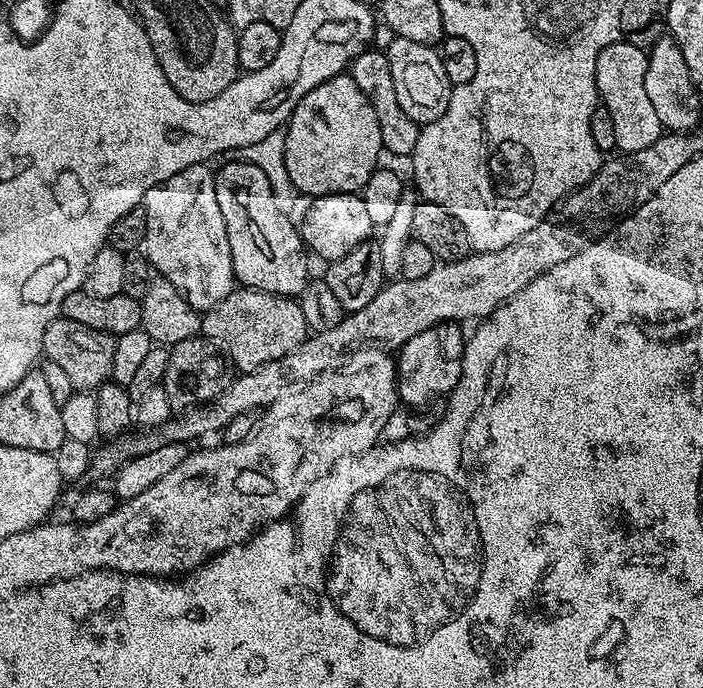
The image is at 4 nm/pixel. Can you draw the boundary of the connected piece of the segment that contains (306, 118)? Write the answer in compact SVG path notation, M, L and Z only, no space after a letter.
M341 74L330 78L326 82L322 82L322 86L314 86L314 90L310 90L310 94L306 94L306 98L302 98L302 102L298 102L298 106L292 111L292 116L288 119L283 138L284 161L286 162L286 170L288 171L288 177L292 182L293 189L297 193L305 192L308 198L329 196L330 194L338 194L339 192L359 193L363 189L364 183L370 178L370 174L375 172L381 163L380 156L382 157L384 146L382 134L378 130L378 114L374 114L374 106L370 106L370 98L366 98L366 94L362 94L362 90L358 88L358 82L354 82L351 74Z

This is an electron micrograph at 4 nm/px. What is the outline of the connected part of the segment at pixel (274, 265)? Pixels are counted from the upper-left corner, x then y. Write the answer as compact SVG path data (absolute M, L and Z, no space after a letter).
M232 158L229 164L215 169L214 190L218 194L218 206L222 210L222 219L226 222L226 238L230 238L230 258L234 258L234 274L245 288L257 288L275 296L299 297L309 282L309 253L300 237L299 227L280 209L281 201L270 186L270 178L262 174L258 165L243 158Z

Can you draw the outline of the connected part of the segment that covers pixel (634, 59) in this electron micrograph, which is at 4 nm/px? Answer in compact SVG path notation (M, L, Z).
M623 38L598 53L596 95L602 107L610 110L610 118L614 118L614 138L621 153L646 150L646 146L654 146L662 135L654 102L650 102L650 94L646 94L647 60L645 49L629 44Z

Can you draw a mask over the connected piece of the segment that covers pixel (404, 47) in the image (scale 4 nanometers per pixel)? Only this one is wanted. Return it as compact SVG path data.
M401 36L389 41L386 55L390 62L390 78L398 104L409 118L421 126L440 120L452 97L454 85L446 78L439 51L433 45L410 42L410 38Z

